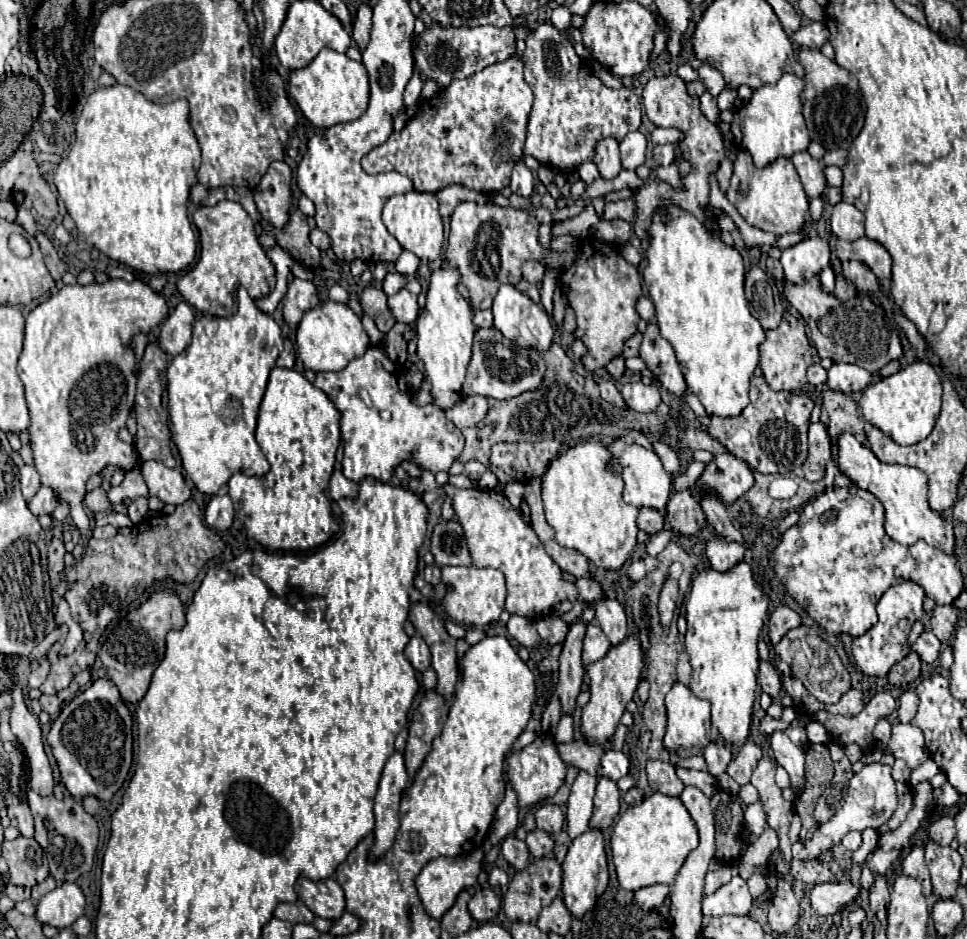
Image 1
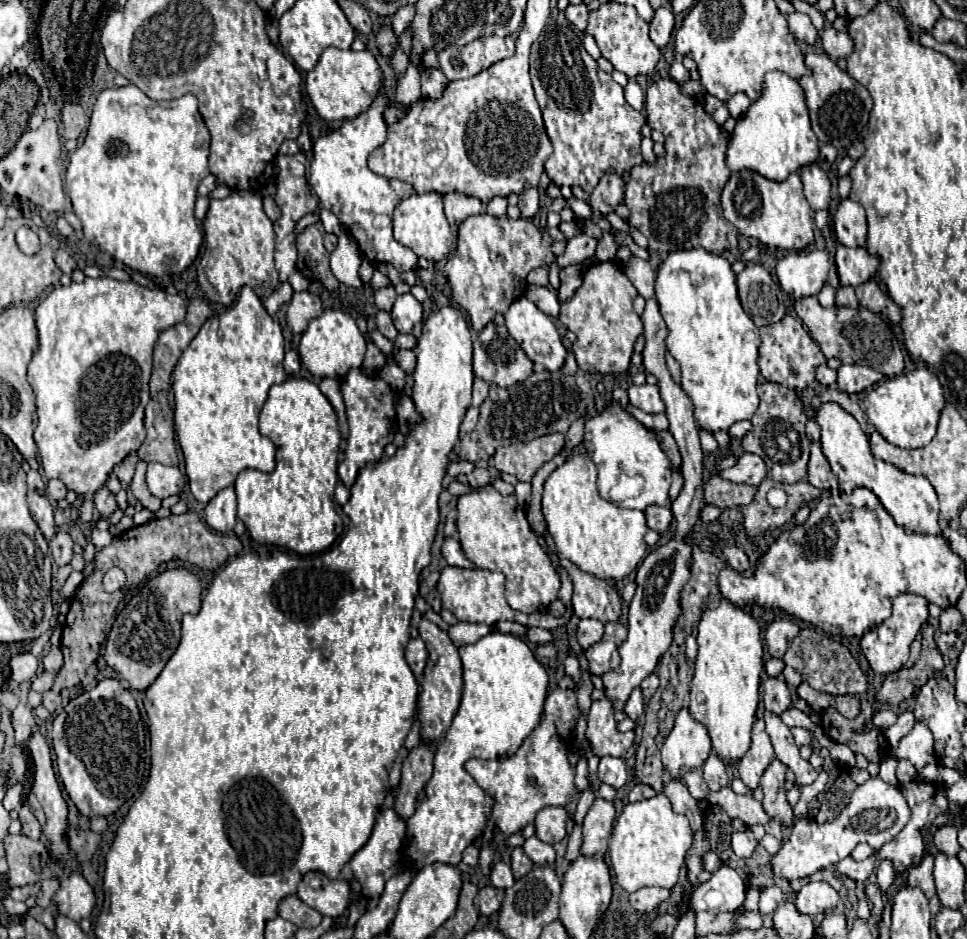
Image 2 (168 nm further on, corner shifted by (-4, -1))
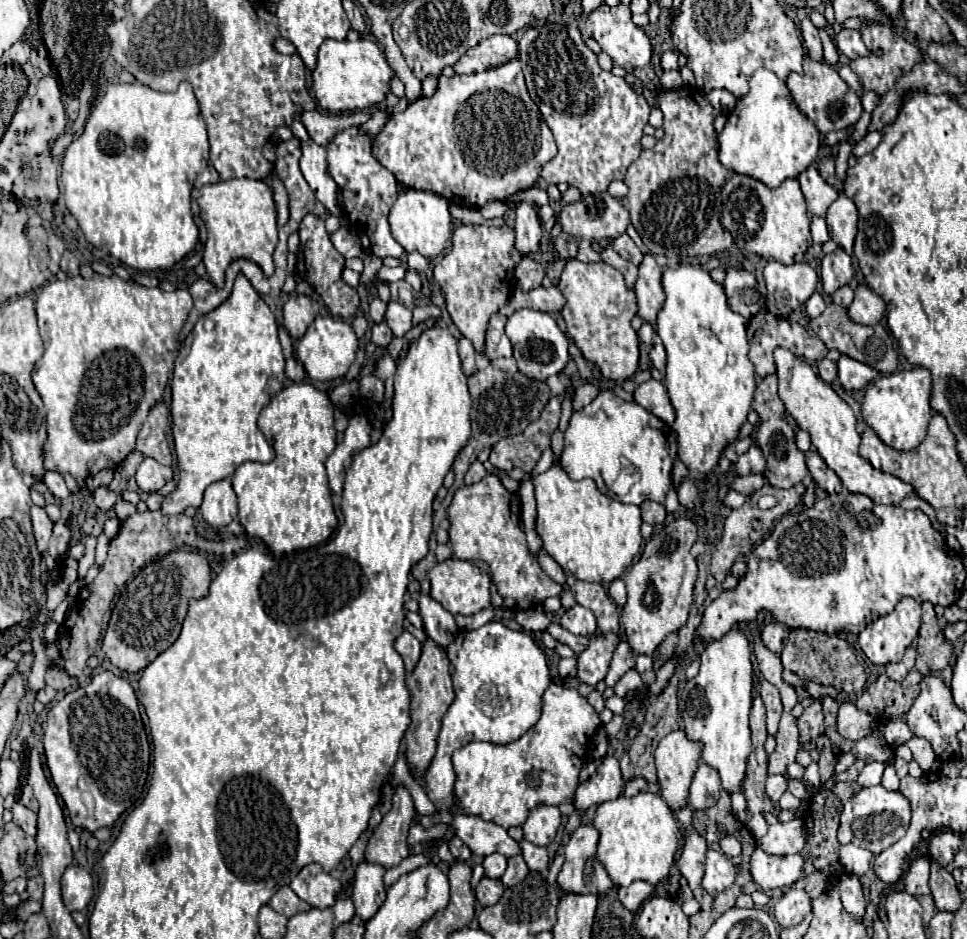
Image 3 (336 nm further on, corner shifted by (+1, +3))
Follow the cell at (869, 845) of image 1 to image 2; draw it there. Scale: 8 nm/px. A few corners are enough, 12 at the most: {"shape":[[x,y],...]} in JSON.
{"shape":[[848,856],[836,872],[866,882],[874,872],[874,856],[856,862]]}

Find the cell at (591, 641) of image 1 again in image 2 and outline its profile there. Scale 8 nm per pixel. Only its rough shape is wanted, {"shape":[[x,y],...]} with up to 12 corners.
{"shape":[[594,618],[580,620],[578,644],[586,650],[600,642],[604,624]]}

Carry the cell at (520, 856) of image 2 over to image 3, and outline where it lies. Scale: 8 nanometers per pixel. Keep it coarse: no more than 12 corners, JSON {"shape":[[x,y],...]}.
{"shape":[[523,856],[509,858],[501,882],[513,887],[529,874]]}

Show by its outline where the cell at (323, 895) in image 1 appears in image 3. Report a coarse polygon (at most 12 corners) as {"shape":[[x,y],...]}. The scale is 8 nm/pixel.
{"shape":[[317,863],[289,886],[315,908],[331,908],[343,890]]}

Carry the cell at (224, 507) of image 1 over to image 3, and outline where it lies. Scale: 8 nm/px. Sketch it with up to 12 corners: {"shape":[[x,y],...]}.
{"shape":[[229,478],[213,482],[199,506],[203,520],[223,530],[237,518]]}

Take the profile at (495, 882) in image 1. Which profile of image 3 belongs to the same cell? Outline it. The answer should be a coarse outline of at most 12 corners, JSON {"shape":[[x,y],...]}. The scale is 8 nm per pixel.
{"shape":[[491,854],[483,860],[489,878],[501,878],[507,858]]}

